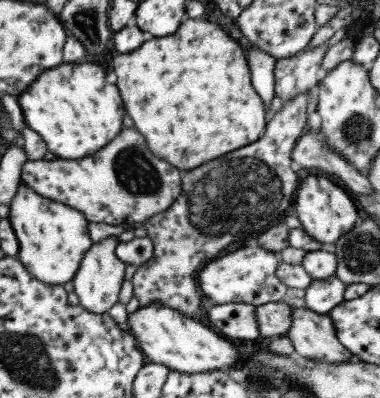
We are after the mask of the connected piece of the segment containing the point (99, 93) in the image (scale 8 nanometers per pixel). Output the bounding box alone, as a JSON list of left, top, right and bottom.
[16,62,122,160]

